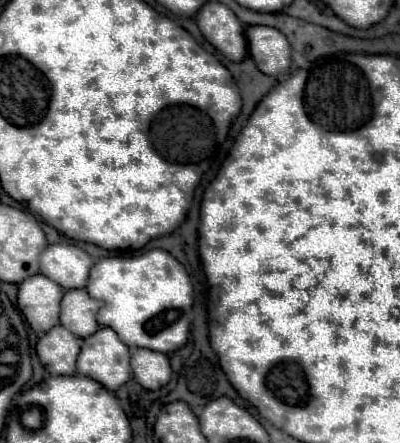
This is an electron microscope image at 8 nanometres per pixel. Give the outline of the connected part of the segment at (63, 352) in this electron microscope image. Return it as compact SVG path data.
M61 324L49 330L37 342L37 356L51 374L75 374L75 360L81 350L81 340Z

